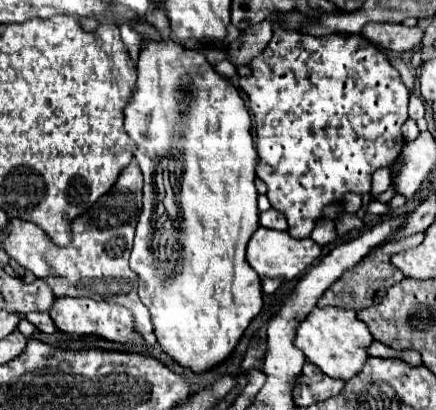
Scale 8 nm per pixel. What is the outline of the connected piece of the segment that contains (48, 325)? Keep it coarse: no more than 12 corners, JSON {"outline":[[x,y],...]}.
{"outline":[[29,312],[25,318],[43,334],[57,330],[47,312]]}

